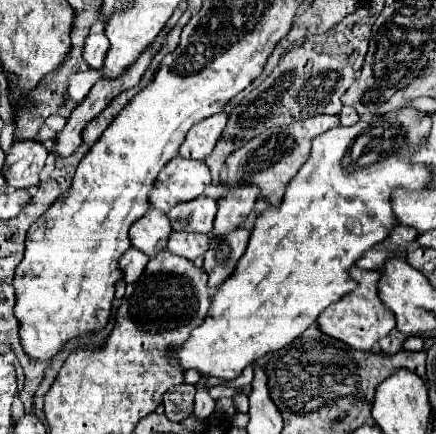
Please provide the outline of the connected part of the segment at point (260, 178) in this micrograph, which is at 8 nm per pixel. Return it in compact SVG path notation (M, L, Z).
M318 114L306 120L298 120L292 122L288 126L272 126L266 132L262 132L260 136L256 136L254 140L250 140L246 146L242 146L238 152L230 154L226 158L226 168L228 168L228 180L226 186L234 186L234 184L258 184L262 190L262 196L268 200L268 204L278 206L284 198L284 190L288 186L288 182L298 174L298 170L302 168L302 164L308 160L310 156L310 142L340 124L340 116L328 116L328 114Z

